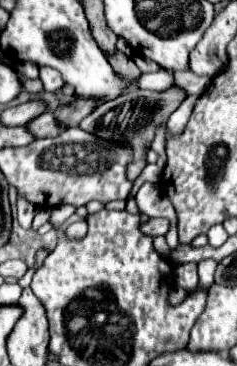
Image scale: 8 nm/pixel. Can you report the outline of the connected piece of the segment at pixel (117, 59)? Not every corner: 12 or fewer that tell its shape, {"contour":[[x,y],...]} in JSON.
{"contour":[[115,50],[107,60],[117,72],[137,78],[141,72],[131,58]]}

